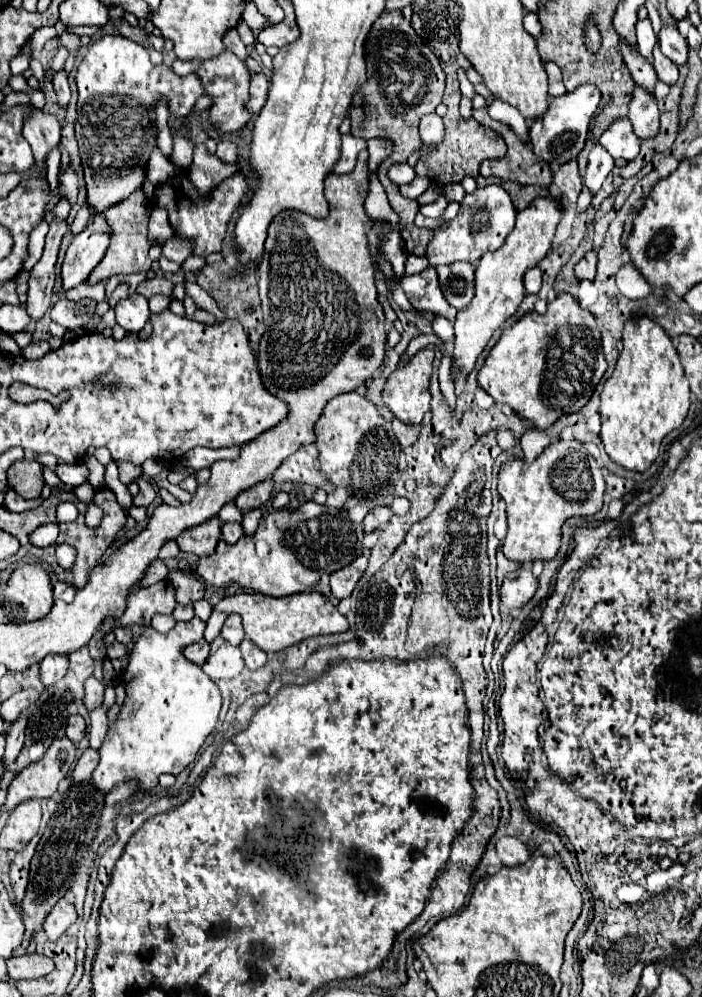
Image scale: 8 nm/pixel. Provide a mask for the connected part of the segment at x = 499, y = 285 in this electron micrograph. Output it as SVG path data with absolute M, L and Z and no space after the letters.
M539 197L533 201L533 205L517 213L515 229L509 233L505 245L481 257L475 269L475 297L469 307L457 311L457 319L455 319L453 365L461 373L469 375L473 371L475 361L481 355L481 351L487 347L493 331L501 327L517 311L519 303L525 297L523 275L527 269L535 267L551 249L551 241L561 217L563 217L563 211L553 199Z

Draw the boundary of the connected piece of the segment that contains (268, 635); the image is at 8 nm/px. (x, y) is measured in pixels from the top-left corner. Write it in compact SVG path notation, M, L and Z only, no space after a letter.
M317 591L297 593L293 597L277 597L277 599L269 595L261 595L261 593L237 593L233 597L223 597L215 605L213 615L207 621L205 641L213 643L213 639L221 633L221 627L231 613L241 615L245 638L253 641L265 653L277 653L309 637L333 635L333 633L343 633L349 629L349 621L337 611L337 607L325 595Z

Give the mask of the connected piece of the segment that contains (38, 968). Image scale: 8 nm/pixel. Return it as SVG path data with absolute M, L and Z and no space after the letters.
M39 953L7 959L9 977L11 977L13 981L45 977L47 973L51 973L51 971L53 971L53 967L55 967L53 959L49 959L49 957L45 957L45 955L39 955Z

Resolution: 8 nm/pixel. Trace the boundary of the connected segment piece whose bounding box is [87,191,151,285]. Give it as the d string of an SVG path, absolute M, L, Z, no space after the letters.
M137 191L133 195L129 195L125 201L113 205L111 209L107 209L105 217L109 221L109 227L113 231L111 237L111 245L105 253L105 257L101 259L101 263L97 265L97 269L91 273L89 281L91 285L99 283L99 281L107 281L113 275L129 275L129 273L139 273L143 269L151 269L151 259L147 255L149 251L149 239L147 239L147 221L149 221L149 205L145 205L145 195L143 191Z

